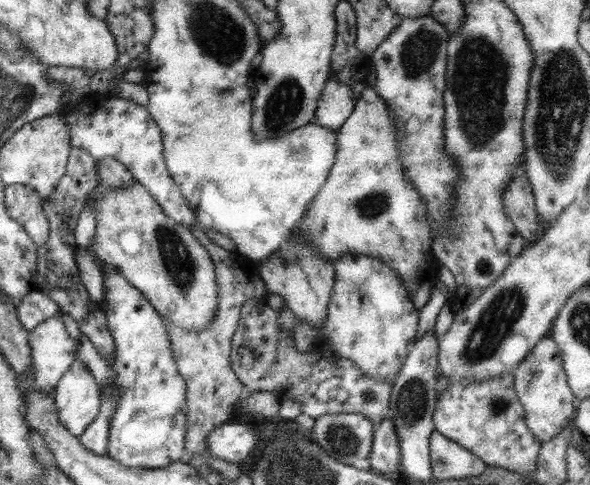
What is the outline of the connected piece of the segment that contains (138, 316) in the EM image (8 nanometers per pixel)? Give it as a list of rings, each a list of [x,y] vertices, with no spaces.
[[[98,260],[100,271],[104,278],[104,306],[106,310],[107,326],[116,346],[114,358],[105,359],[94,347],[88,337],[81,334],[76,341],[76,356],[87,366],[92,373],[97,385],[113,384],[121,388],[121,397],[116,406],[116,412],[110,419],[109,443],[107,456],[116,459],[124,466],[142,467],[143,469],[164,468],[172,462],[188,462],[189,456],[185,451],[185,439],[187,429],[187,386],[182,375],[173,360],[170,340],[166,334],[165,324],[160,315],[150,305],[150,302],[142,296],[138,289],[126,281],[113,267],[104,261]]]

